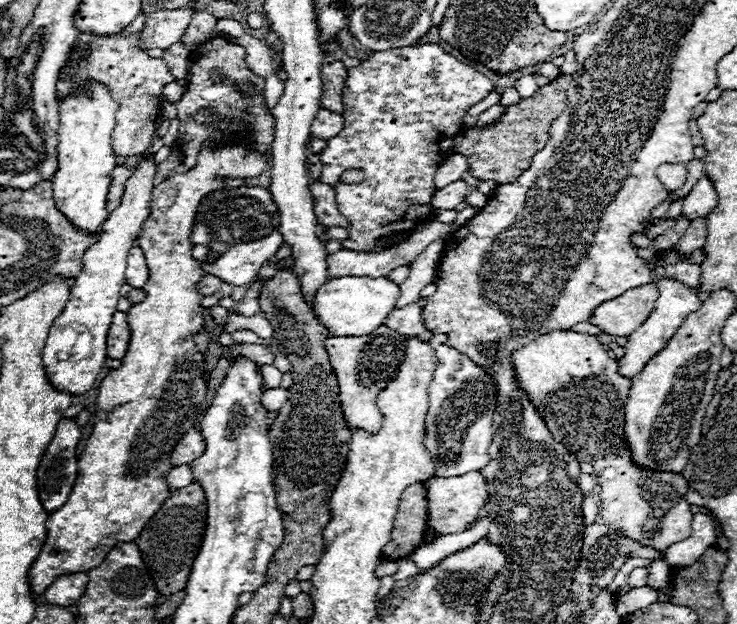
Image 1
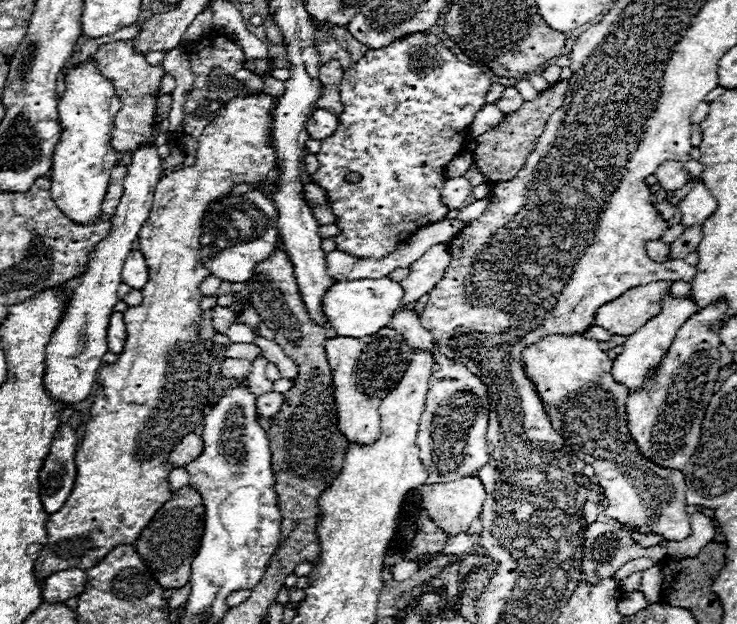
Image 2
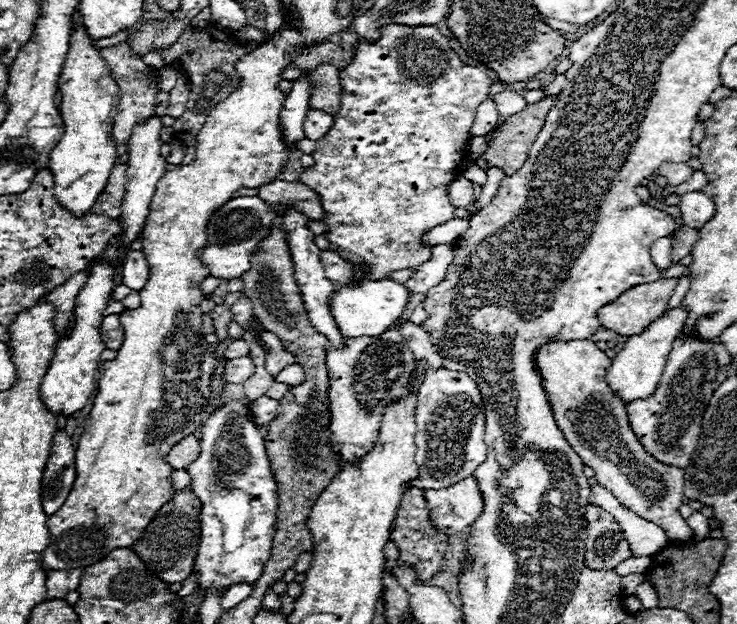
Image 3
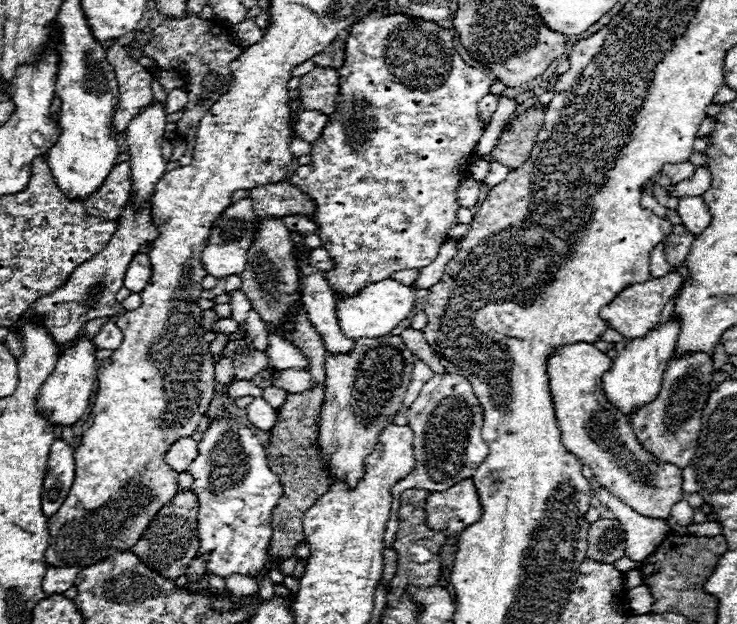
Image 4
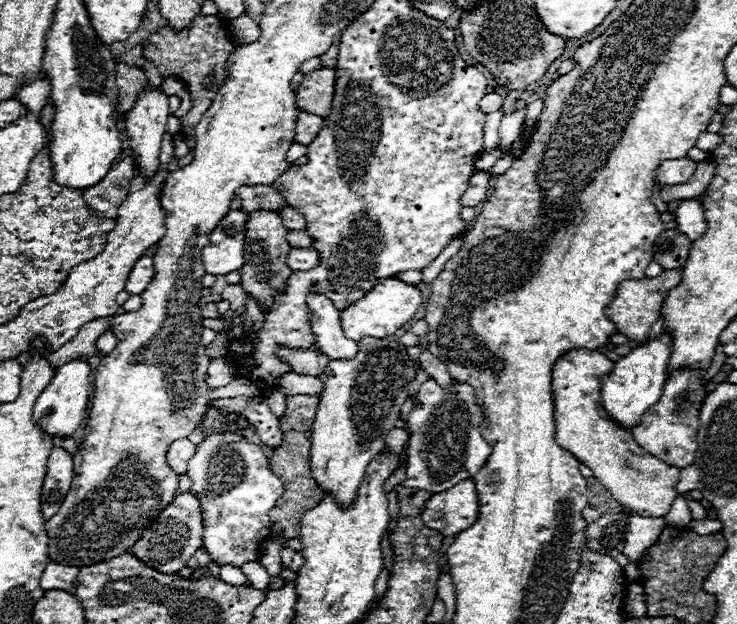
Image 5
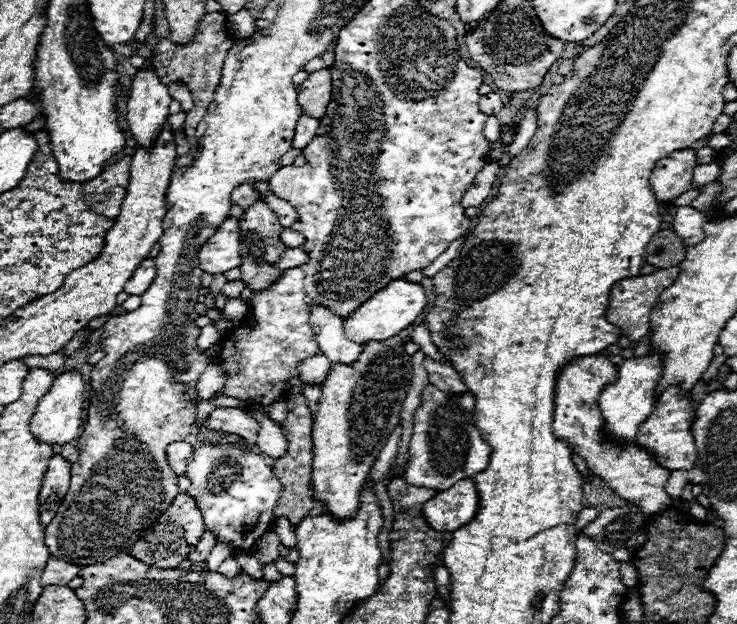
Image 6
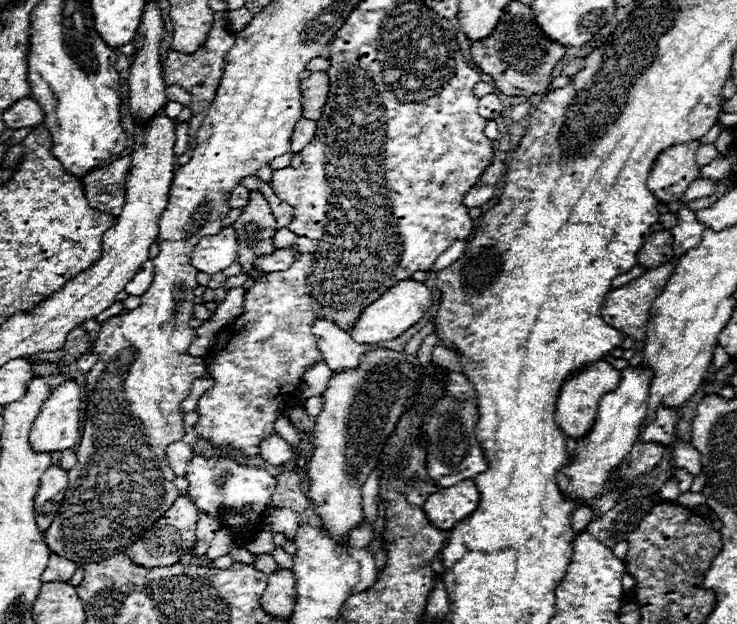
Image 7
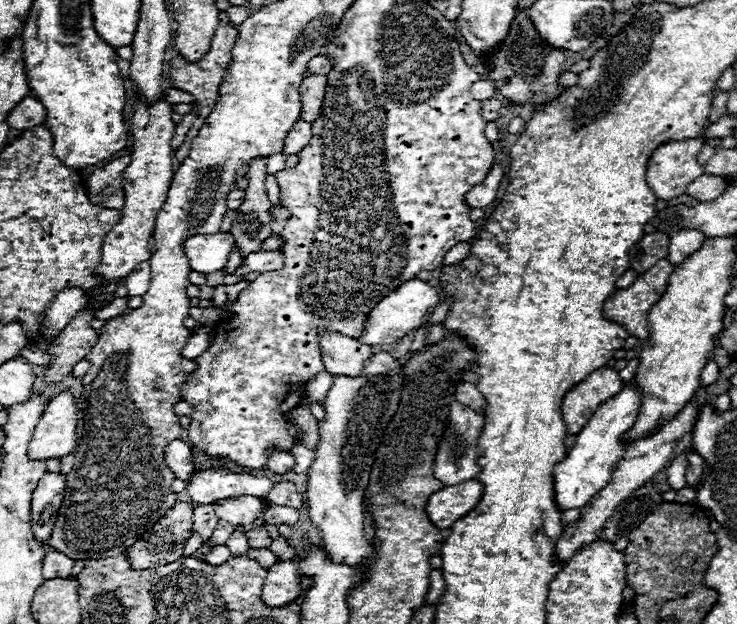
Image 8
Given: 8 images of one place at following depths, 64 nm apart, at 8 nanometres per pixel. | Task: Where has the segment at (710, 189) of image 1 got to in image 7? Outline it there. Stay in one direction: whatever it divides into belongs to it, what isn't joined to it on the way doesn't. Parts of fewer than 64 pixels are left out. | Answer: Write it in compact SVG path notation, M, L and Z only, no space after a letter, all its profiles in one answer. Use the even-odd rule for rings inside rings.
M682 208L678 212L678 224L672 228L672 234L676 236L676 256L682 256L686 250L698 246L702 242L704 224L698 222L696 214L688 208Z

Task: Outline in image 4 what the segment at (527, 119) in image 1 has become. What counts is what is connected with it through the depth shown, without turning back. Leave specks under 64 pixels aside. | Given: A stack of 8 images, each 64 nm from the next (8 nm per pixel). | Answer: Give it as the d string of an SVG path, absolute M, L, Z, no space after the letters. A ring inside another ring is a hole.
M532 106L530 110L522 112L516 118L516 122L508 124L500 132L498 144L490 152L490 160L504 164L510 170L524 164L524 160L528 158L532 144L536 142L536 136L542 128L544 110L546 110L546 106Z

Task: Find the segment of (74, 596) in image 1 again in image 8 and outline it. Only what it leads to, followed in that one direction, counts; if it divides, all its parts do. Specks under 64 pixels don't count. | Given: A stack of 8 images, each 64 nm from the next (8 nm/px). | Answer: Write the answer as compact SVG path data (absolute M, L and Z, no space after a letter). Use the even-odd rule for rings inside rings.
M48 550L46 558L44 558L44 580L52 580L52 578L68 578L72 574L74 568L74 560L56 552L56 550Z

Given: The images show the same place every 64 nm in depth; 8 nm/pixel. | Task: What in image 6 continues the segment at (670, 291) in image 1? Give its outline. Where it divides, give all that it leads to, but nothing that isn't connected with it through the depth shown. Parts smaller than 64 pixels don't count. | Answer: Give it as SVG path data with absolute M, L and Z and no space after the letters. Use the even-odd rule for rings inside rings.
M648 352L638 358L636 356L626 358L624 364L616 366L618 368L616 380L610 382L600 396L600 410L604 412L604 422L606 422L604 430L608 436L620 442L634 442L640 424L650 416L656 404L656 384L662 376L662 362L664 356Z

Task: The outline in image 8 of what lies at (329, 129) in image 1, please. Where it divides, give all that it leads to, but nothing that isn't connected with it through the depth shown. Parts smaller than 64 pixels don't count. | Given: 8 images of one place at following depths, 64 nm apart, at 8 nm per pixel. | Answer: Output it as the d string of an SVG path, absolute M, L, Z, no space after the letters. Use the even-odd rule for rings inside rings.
M298 120L292 128L292 132L288 134L288 140L286 140L286 148L284 148L284 154L298 154L312 138L312 122L304 122L304 120Z

